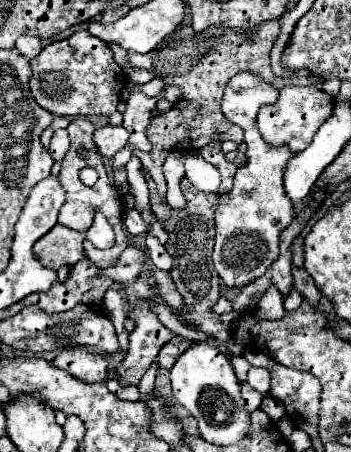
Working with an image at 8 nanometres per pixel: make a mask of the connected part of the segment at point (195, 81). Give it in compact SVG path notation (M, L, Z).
M279 20L273 22L263 22L259 30L253 34L253 40L245 40L239 34L225 32L217 38L205 38L203 34L195 34L191 26L179 26L175 34L165 38L155 50L147 54L137 54L129 52L129 62L135 68L145 68L149 72L155 72L167 86L177 84L183 88L183 98L165 114L155 116L147 128L147 138L153 144L153 150L149 154L135 150L133 154L141 158L141 164L145 170L151 172L157 192L163 198L165 196L165 184L163 184L163 160L167 156L167 150L199 150L211 138L221 138L221 140L233 140L237 144L243 142L243 130L239 126L231 124L225 114L221 114L221 98L223 90L229 82L231 76L237 72L253 72L265 78L269 84L277 90L287 86L314 86L322 88L322 81L313 75L306 77L279 78L271 70L271 46L279 34Z

